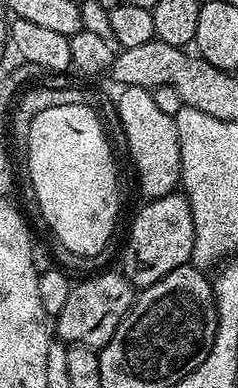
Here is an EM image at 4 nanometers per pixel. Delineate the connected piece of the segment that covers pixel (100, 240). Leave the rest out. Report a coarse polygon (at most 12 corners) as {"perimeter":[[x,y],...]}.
{"perimeter":[[35,114],[29,184],[60,247],[100,256],[117,228],[102,117]]}

